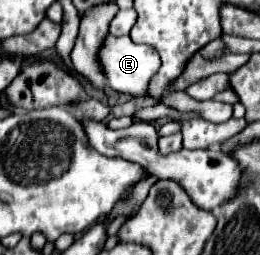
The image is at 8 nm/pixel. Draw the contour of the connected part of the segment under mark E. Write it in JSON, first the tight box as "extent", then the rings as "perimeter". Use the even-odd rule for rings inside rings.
{"extent":[97,34,161,96],"perimeter":[[[107,34],[107,38],[103,40],[97,60],[107,78],[107,86],[111,86],[117,92],[131,94],[131,96],[145,96],[151,76],[161,66],[159,54],[151,46],[135,44],[129,36],[111,36],[111,34]]]}

